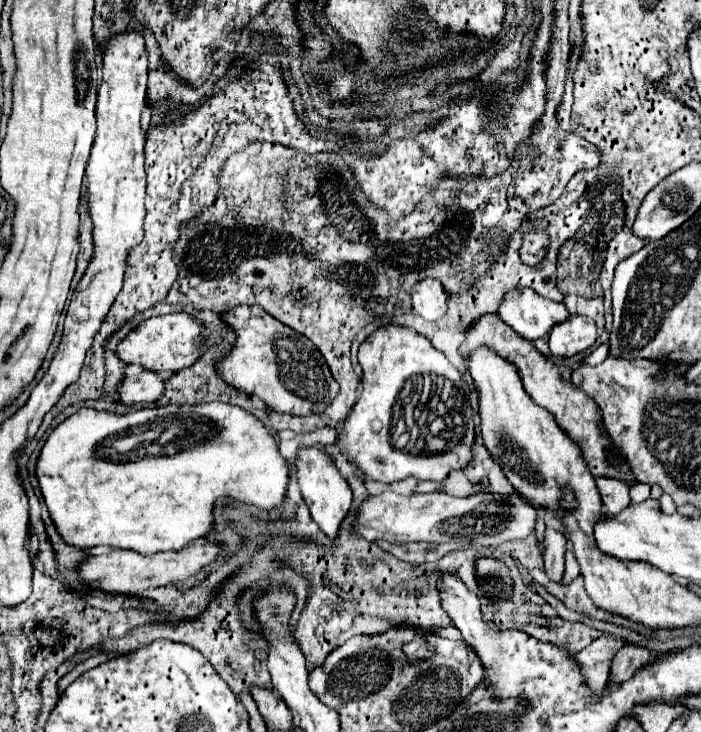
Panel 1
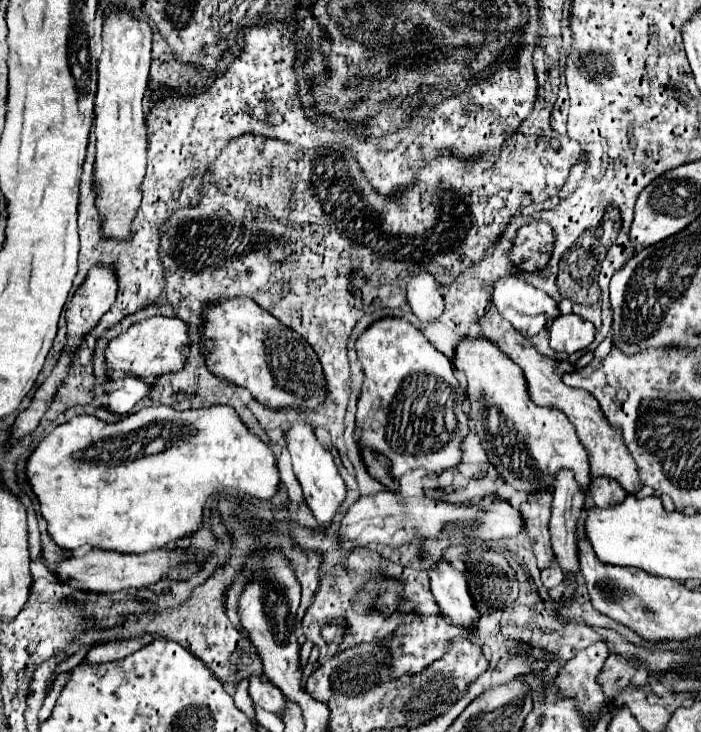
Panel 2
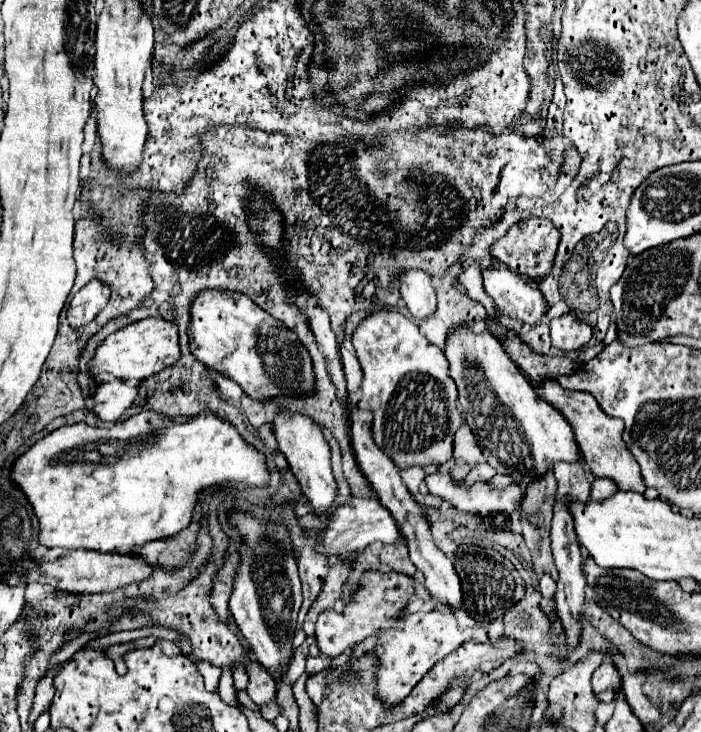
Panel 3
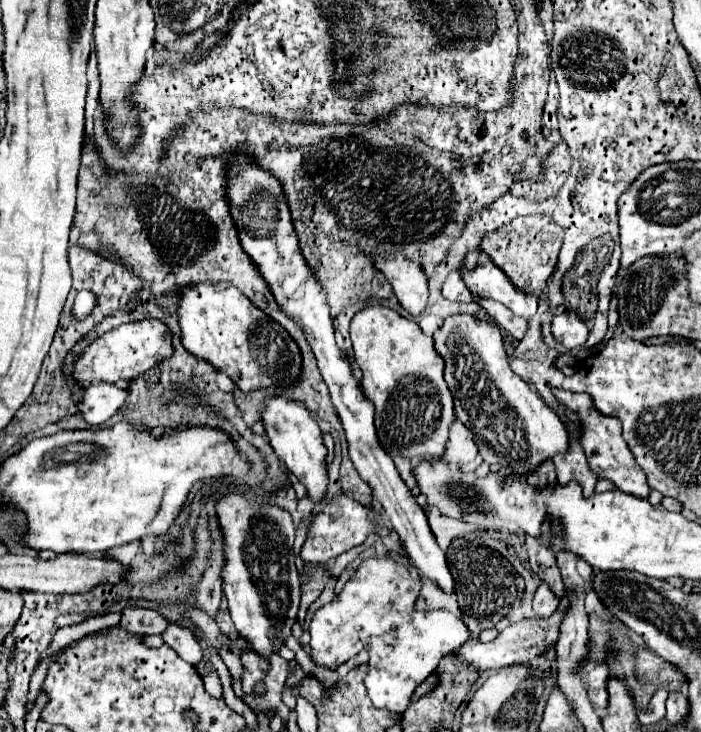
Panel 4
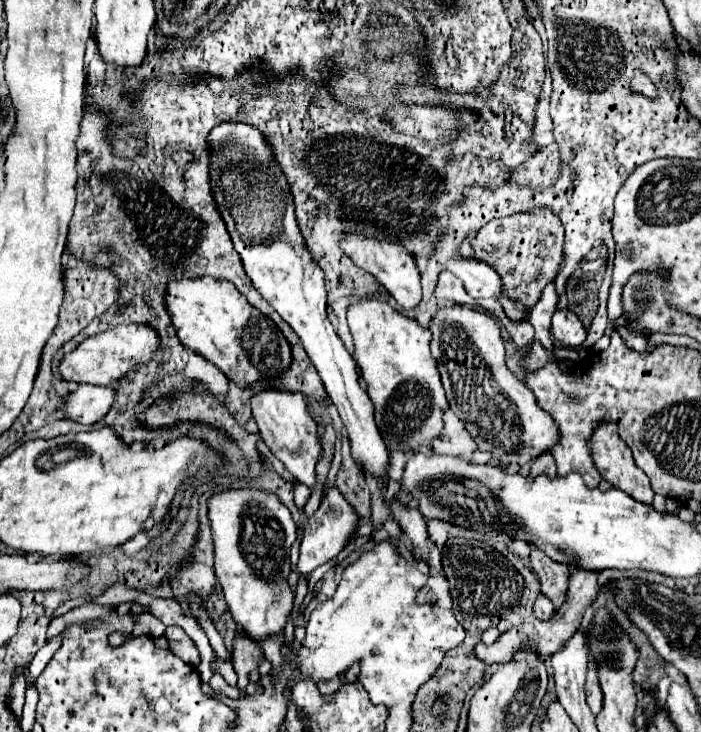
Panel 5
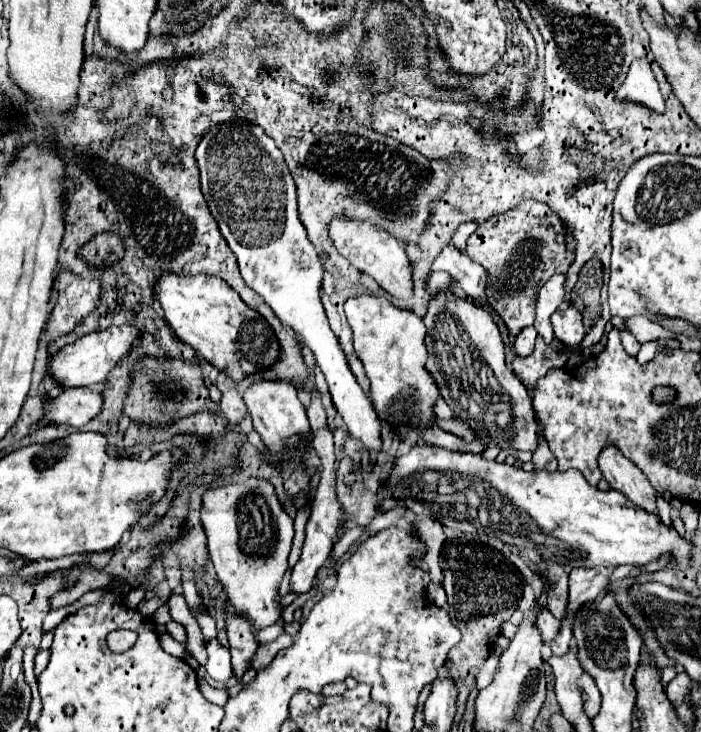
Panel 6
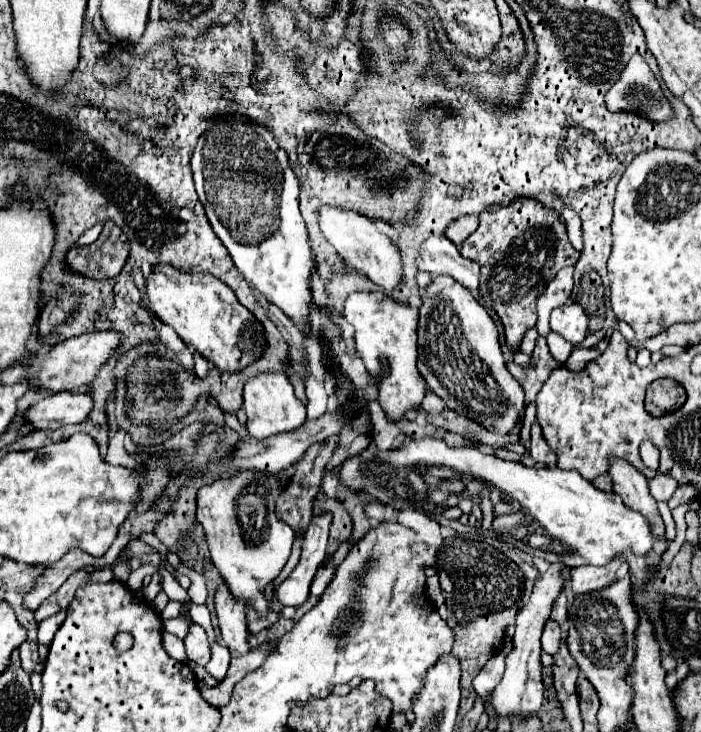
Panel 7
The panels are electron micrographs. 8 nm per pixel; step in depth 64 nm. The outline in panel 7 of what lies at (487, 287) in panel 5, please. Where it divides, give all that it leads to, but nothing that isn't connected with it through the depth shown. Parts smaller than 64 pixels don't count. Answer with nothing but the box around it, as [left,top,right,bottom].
[418,238,480,294]

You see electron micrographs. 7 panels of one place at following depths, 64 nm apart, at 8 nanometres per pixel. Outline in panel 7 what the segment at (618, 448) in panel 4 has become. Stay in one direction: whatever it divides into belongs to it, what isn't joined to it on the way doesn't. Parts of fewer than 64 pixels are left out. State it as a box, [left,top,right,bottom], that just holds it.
[608,456,664,536]

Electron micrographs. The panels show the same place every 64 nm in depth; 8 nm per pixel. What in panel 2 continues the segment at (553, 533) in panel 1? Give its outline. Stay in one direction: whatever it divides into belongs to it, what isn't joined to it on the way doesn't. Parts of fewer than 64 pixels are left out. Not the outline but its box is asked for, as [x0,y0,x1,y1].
[542,556,564,588]

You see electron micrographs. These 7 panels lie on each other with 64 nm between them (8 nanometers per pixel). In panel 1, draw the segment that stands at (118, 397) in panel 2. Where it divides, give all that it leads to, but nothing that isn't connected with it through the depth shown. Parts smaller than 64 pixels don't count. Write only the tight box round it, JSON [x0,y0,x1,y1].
[118,364,168,404]

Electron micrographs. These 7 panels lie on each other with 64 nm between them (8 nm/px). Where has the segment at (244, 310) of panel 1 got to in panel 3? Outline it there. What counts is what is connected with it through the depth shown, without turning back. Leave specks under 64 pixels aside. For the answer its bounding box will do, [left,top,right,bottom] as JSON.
[188,292,316,402]

